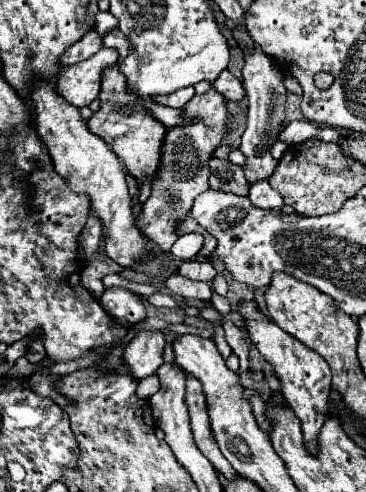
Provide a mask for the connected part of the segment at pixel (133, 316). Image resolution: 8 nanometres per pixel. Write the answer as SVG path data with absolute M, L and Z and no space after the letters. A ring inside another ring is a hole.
M106 288L106 292L100 298L100 304L104 304L106 312L112 312L120 324L138 324L146 318L142 296L136 292L130 292L126 288Z

